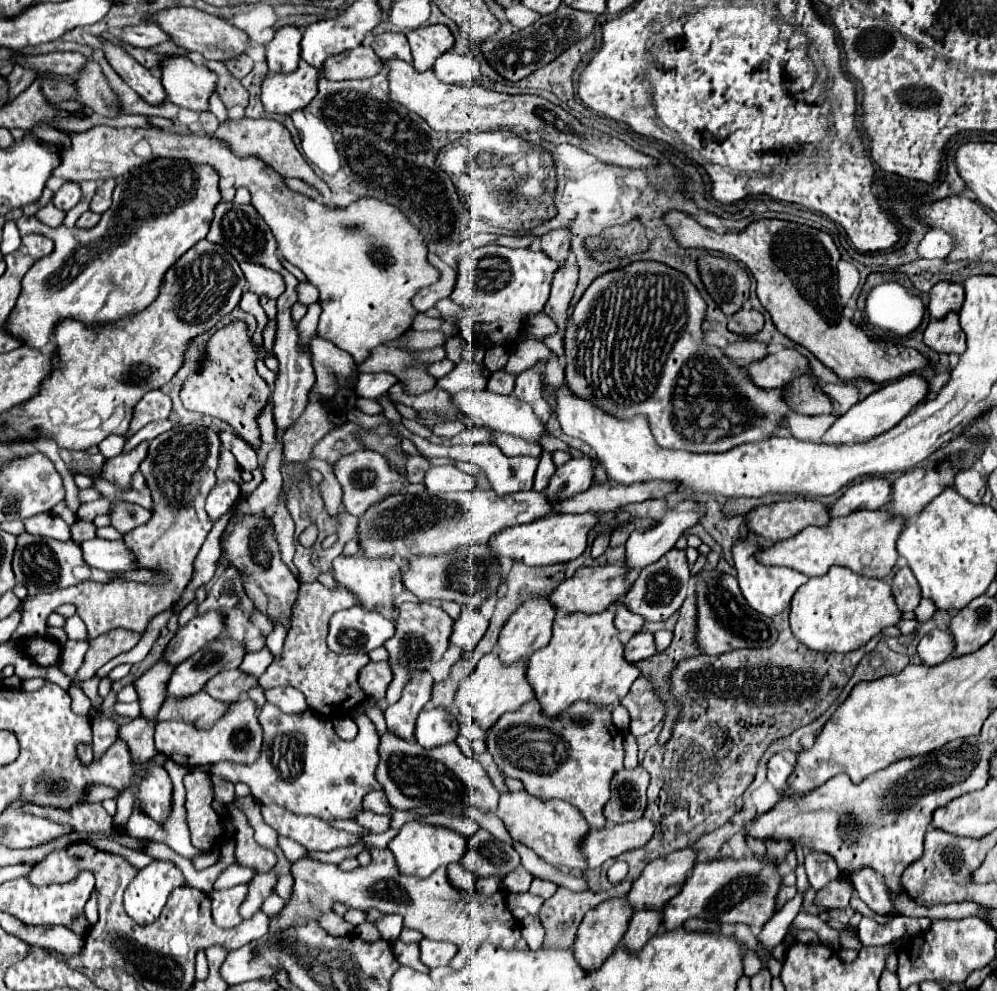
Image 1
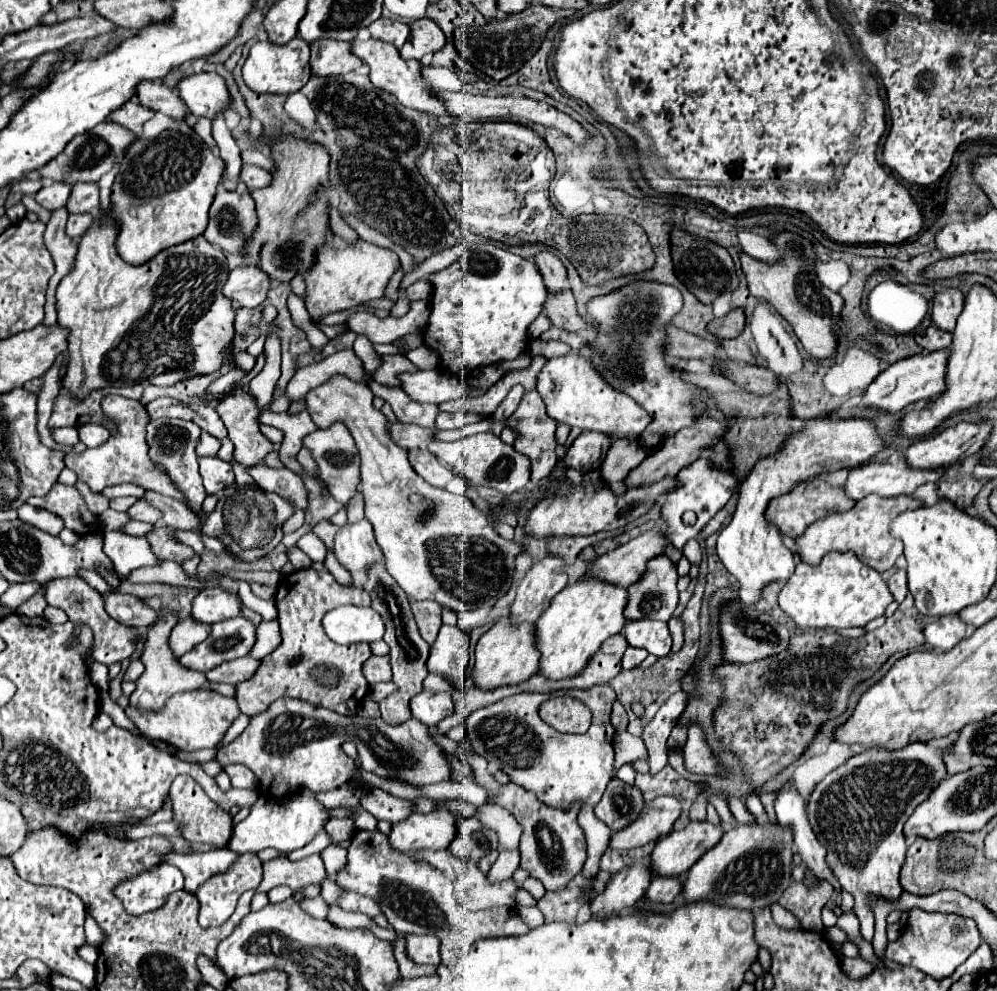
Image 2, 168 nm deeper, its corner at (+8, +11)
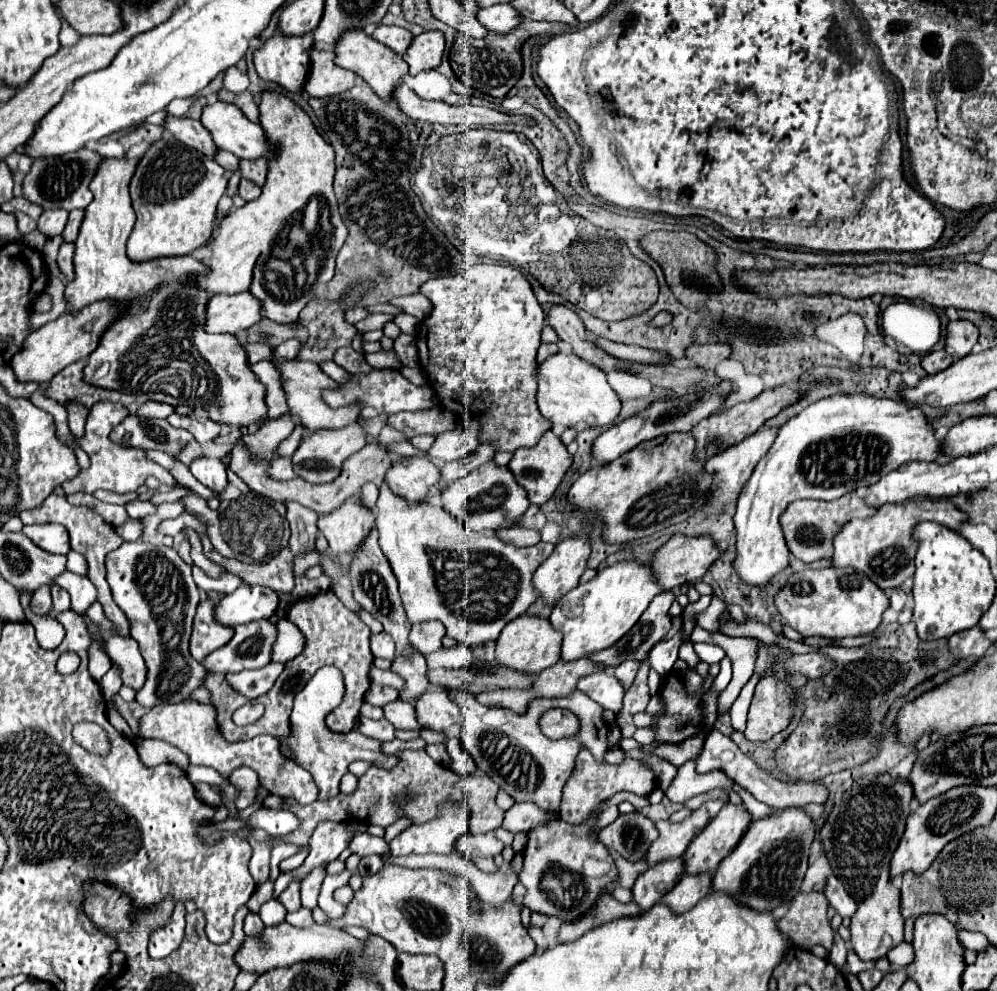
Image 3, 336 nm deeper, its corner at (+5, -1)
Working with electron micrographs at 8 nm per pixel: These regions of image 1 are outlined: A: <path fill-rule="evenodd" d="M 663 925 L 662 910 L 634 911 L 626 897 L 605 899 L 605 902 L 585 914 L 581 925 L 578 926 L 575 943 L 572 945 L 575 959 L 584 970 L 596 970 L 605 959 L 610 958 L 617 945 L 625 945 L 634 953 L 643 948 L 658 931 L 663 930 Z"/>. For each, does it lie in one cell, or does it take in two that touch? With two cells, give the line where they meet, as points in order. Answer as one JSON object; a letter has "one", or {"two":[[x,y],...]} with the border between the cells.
{"A":{"two":[[634,911],[620,940],[620,944]]}}

